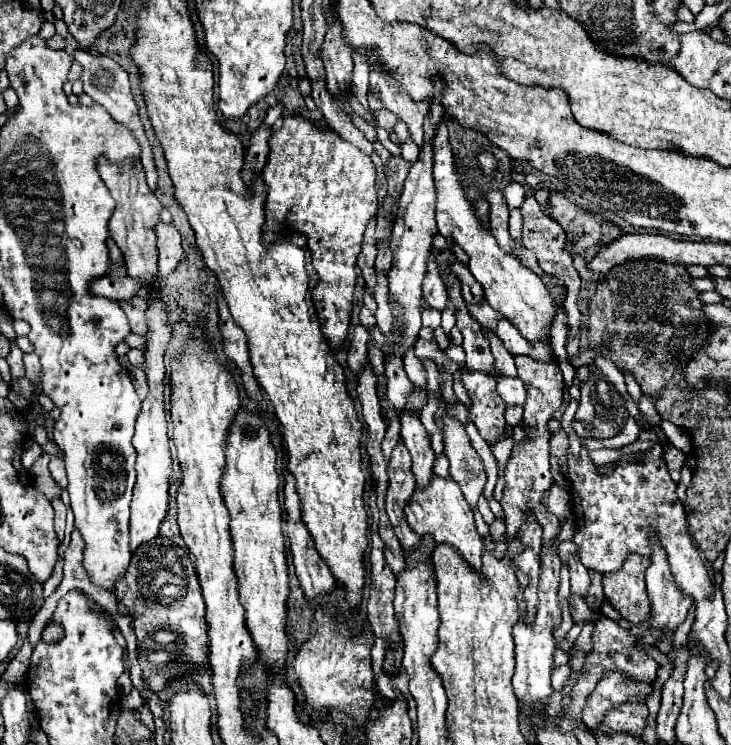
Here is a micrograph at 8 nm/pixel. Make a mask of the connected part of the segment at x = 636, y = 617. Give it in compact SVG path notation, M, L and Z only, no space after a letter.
M630 555L630 559L626 559L626 563L618 571L606 573L604 581L602 581L604 583L604 597L608 601L612 601L612 605L630 623L644 623L646 615L650 615L650 601L646 595L646 581L644 581L644 573L648 567L650 567L650 559L640 557L640 555Z

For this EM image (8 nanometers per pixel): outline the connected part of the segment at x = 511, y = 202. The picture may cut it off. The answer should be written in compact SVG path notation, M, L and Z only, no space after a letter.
M510 183L506 189L504 189L504 201L506 201L506 205L508 205L508 209L518 209L518 207L522 207L522 203L524 203L524 187L520 185L520 183Z

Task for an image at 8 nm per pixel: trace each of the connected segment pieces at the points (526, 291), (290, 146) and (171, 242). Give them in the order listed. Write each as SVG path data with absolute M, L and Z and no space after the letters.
M442 121L432 137L432 149L434 149L434 181L436 181L436 223L438 231L452 239L456 245L460 245L466 255L470 257L468 267L472 275L482 283L486 303L502 313L510 323L530 341L542 341L542 335L546 335L546 327L552 327L552 317L556 313L552 299L538 275L534 275L530 269L526 269L518 257L512 253L506 253L500 249L498 241L494 239L490 227L476 215L476 205L466 197L466 191L458 179L456 161L452 147L448 143L448 129L446 121Z
M286 117L282 127L270 137L270 155L262 169L262 179L268 189L262 245L269 247L281 235L290 236L293 229L306 235L312 263L319 275L312 300L320 319L320 331L330 347L340 347L350 327L352 295L358 275L356 259L366 223L378 205L374 185L376 167L368 155L340 139L338 133L318 131L302 117Z
M156 223L154 227L156 239L158 239L158 277L168 277L178 261L182 259L182 245L180 245L180 233L174 227L174 223Z

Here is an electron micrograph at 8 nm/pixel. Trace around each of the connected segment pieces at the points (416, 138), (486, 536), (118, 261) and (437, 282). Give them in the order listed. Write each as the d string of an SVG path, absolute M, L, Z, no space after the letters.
M370 73L370 87L376 87L384 109L392 111L410 129L412 141L422 149L424 145L424 121L430 113L430 103L414 103L396 83L386 83L378 73Z
M478 508L473 509L475 525L478 533L483 539L483 543L488 551L492 550L492 541L490 541L490 533L488 525L483 521L482 515Z
M108 239L106 245L108 245L108 253L110 253L110 271L102 277L96 277L90 283L90 293L98 295L98 297L114 299L114 301L130 299L130 295L138 293L138 283L134 283L134 279L126 279L120 247L112 239Z
M430 255L428 257L428 273L426 273L422 291L424 291L424 299L428 301L428 305L442 311L446 307L448 293L446 293L446 283L438 271L440 269L436 265L436 255Z

